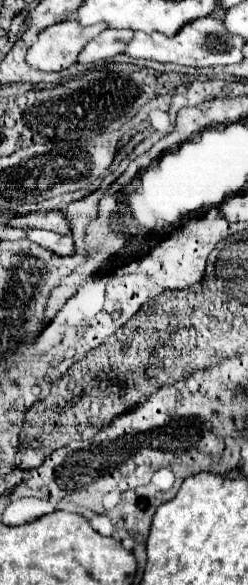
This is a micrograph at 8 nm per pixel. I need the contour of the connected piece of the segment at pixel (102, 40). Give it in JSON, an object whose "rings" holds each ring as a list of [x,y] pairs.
{"rings":[[[104,30],[82,48],[76,62],[88,64],[98,60],[108,60],[120,54],[130,38],[132,38],[132,30]]]}

